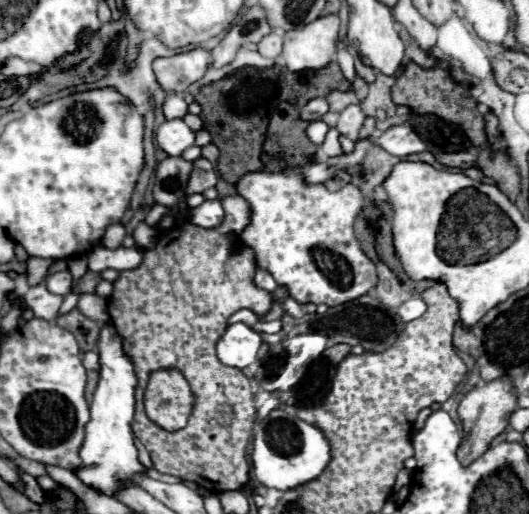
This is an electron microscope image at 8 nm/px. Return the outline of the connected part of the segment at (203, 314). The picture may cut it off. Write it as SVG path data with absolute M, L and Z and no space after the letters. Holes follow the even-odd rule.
M238 195L226 197L222 201L226 217L220 227L204 229L192 225L188 221L176 225L174 229L162 231L160 241L154 249L144 251L144 263L138 269L122 271L120 279L114 283L114 291L108 299L108 315L110 323L116 327L116 333L122 337L122 349L130 357L138 385L136 385L136 413L132 421L134 435L142 441L148 449L152 465L158 473L168 473L186 481L194 481L206 487L210 493L222 493L228 489L240 489L248 481L248 463L244 465L246 445L252 437L252 425L256 419L254 411L254 389L250 379L236 367L226 367L216 357L216 341L226 331L226 321L232 313L246 307L252 309L258 317L264 315L272 305L272 295L264 289L254 285L254 251L250 247L232 247L230 235L240 235L242 227L250 221L250 211L246 201ZM162 367L176 367L186 377L192 393L194 393L194 409L190 413L190 421L184 429L176 433L166 433L158 429L146 413L142 405L142 393L148 381L148 373L162 369Z

